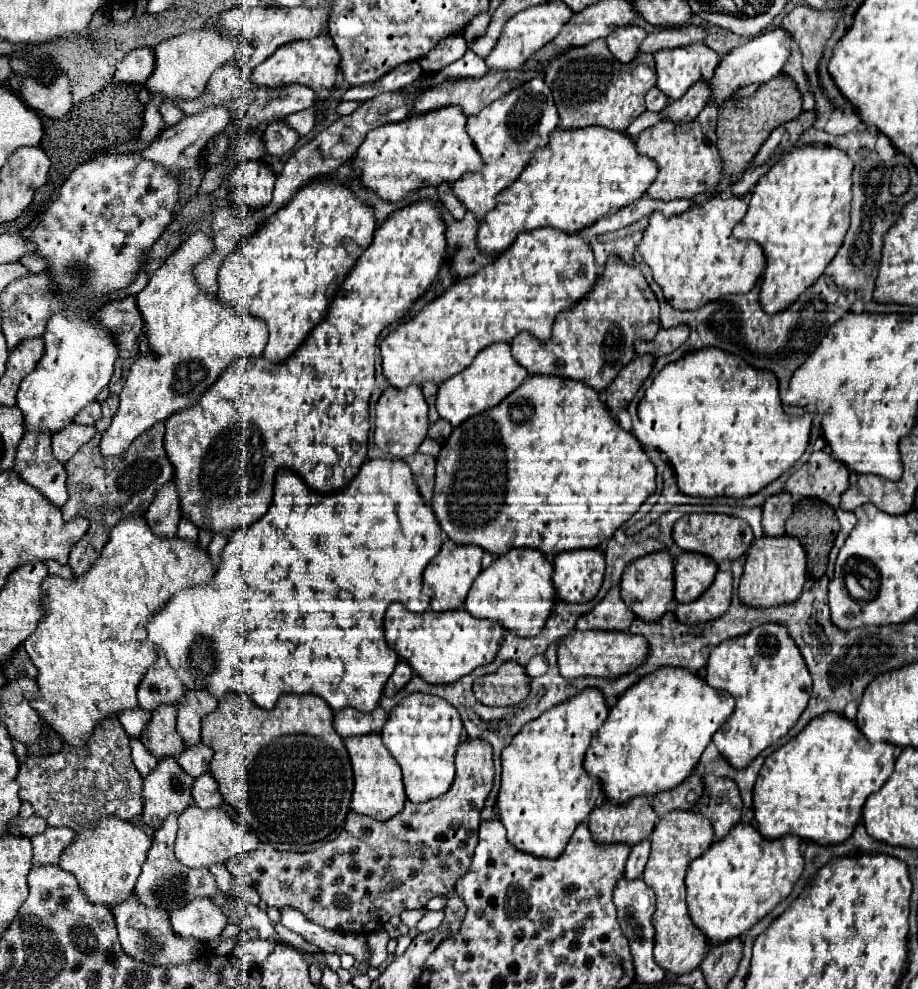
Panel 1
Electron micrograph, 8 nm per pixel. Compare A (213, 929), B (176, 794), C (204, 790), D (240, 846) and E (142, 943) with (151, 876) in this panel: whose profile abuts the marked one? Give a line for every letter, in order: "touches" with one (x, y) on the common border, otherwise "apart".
A: touches (191, 900)
B: touches (165, 819)
C: apart
D: touches (175, 855)
E: touches (149, 906)

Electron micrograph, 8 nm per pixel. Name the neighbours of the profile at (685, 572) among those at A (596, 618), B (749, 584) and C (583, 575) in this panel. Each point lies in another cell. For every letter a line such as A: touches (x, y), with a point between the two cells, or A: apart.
A: apart
B: apart
C: apart

